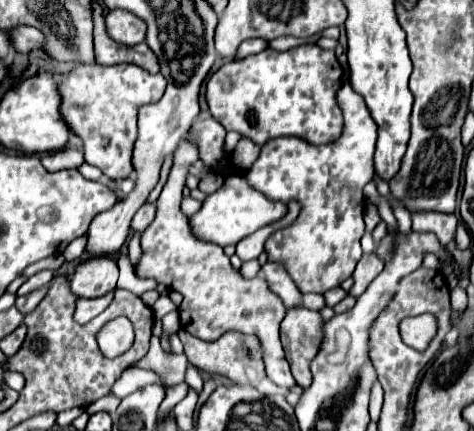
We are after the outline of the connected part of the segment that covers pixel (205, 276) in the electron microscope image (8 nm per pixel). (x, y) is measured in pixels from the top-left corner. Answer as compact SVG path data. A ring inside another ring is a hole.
M185 135L185 139L181 139L181 145L177 145L177 151L173 153L173 167L169 179L157 199L157 217L141 235L143 257L135 273L137 277L145 277L145 279L155 277L159 283L183 295L179 317L181 317L181 327L187 333L203 341L215 341L227 331L257 335L265 349L263 359L265 359L267 377L275 385L289 391L297 383L291 375L289 363L285 359L279 341L279 323L285 317L287 311L285 305L281 303L281 299L277 299L277 295L273 295L273 291L269 291L269 285L265 283L263 277L245 279L239 271L233 269L229 257L223 253L221 247L193 237L193 229L189 227L189 217L181 211L187 169L197 159L199 159L197 145Z

